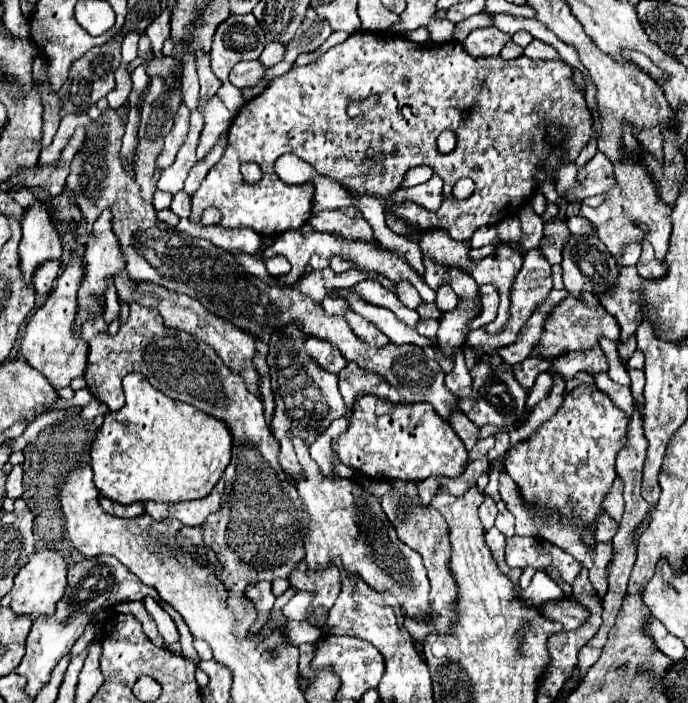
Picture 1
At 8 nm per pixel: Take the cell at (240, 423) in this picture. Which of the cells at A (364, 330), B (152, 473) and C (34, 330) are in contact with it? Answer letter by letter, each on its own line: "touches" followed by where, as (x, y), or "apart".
A: apart
B: touches (180, 401)
C: touches (87, 358)

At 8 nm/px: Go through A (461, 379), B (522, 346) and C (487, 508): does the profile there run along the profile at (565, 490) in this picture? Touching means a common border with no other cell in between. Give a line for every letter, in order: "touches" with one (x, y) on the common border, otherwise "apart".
A: apart
B: apart
C: apart

